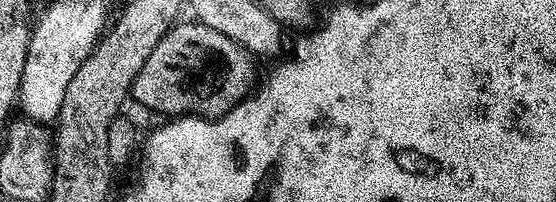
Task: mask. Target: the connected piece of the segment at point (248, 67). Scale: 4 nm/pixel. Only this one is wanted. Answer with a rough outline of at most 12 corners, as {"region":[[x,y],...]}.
{"region":[[181,20],[158,39],[131,100],[215,119],[257,88],[257,62]]}

